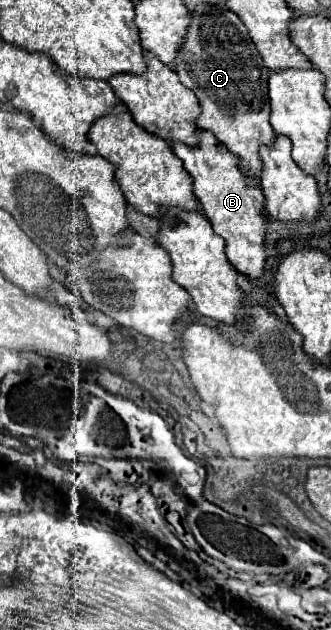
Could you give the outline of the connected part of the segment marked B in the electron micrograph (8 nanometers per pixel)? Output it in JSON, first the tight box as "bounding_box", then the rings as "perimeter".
{"bounding_box":[172,131,266,279],"perimeter":[[[198,131],[200,145],[198,147],[186,147],[182,143],[172,145],[174,153],[184,161],[186,171],[194,179],[194,195],[204,209],[204,215],[212,223],[212,229],[216,235],[220,235],[226,241],[226,257],[228,261],[240,271],[242,275],[248,275],[252,279],[260,279],[264,275],[266,267],[266,249],[264,249],[264,237],[266,237],[266,211],[264,211],[264,195],[260,191],[260,185],[248,185],[248,177],[238,169],[236,157],[228,153],[228,149],[220,147],[220,143],[212,137],[212,133]]]}

